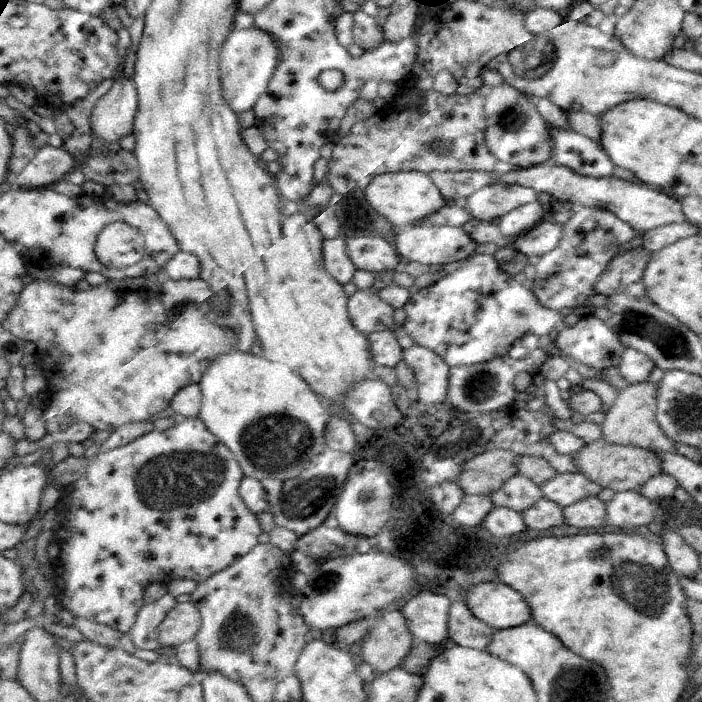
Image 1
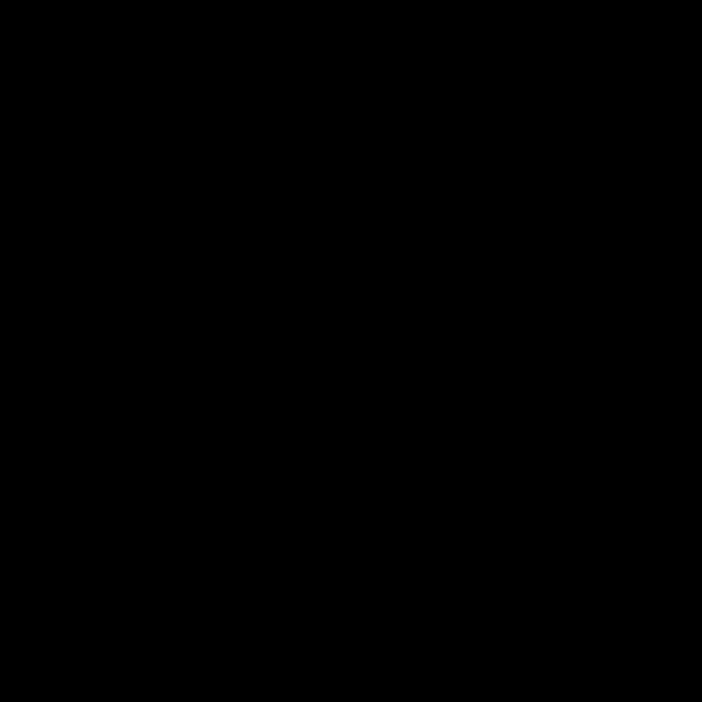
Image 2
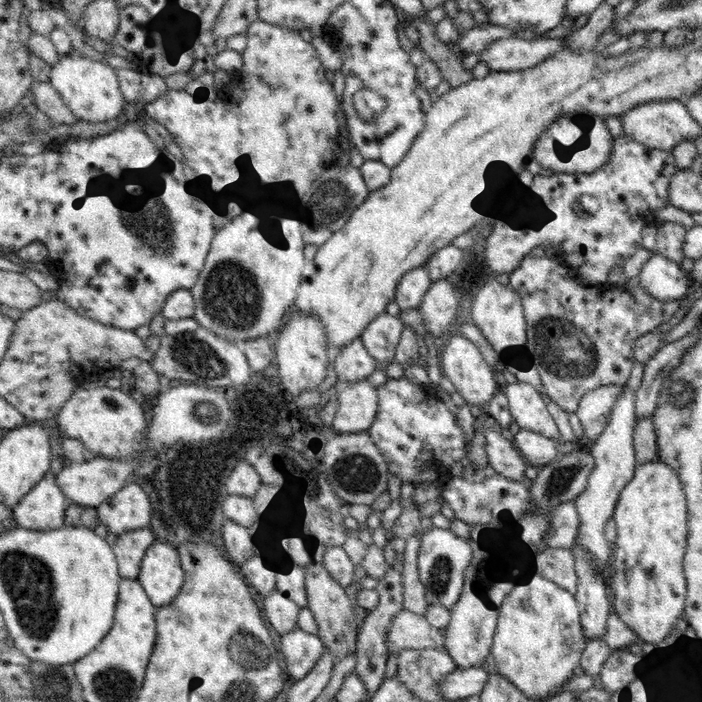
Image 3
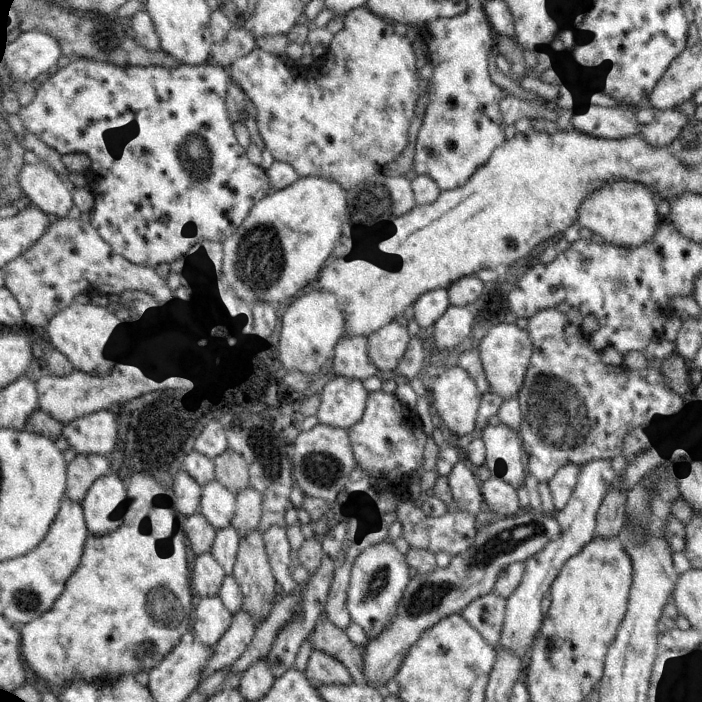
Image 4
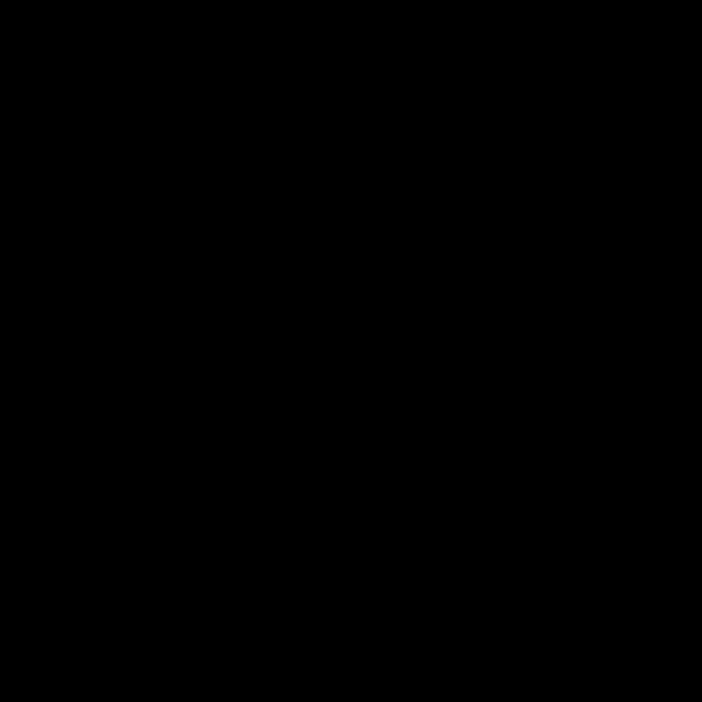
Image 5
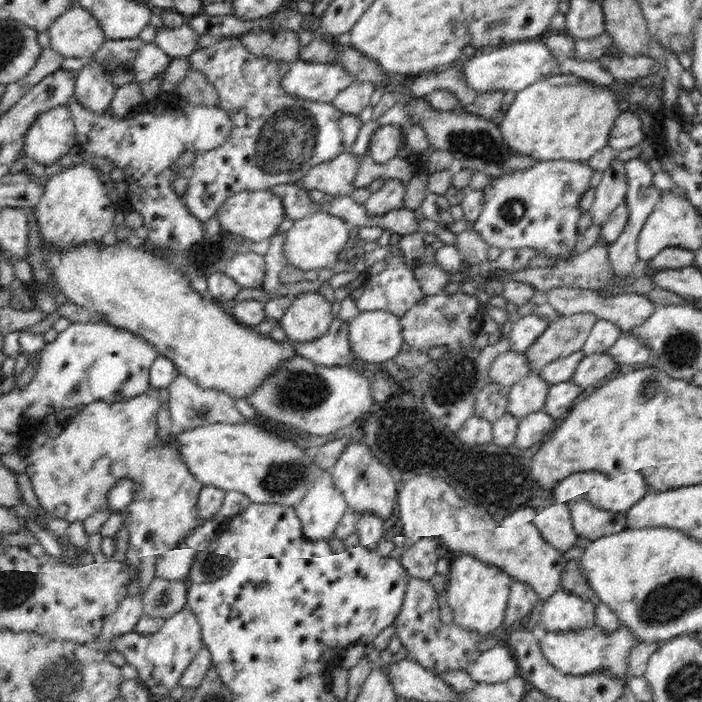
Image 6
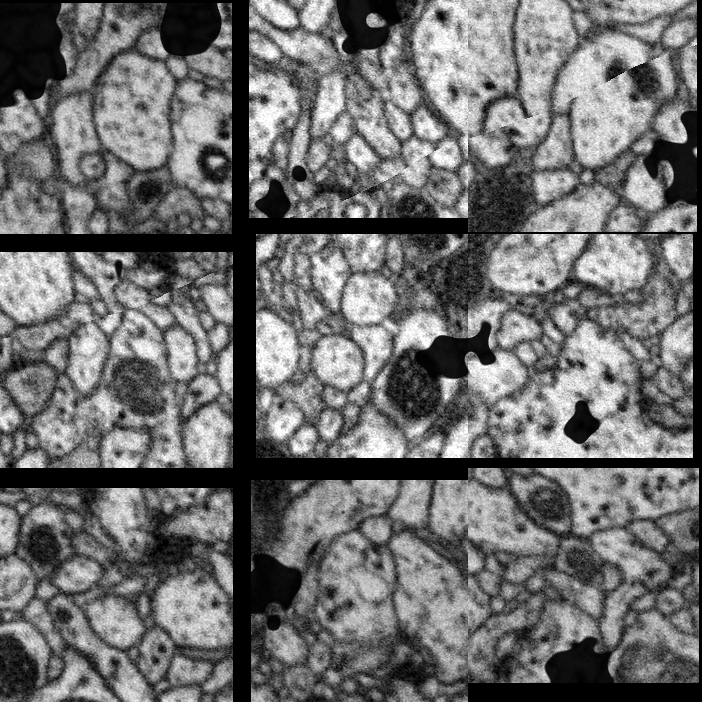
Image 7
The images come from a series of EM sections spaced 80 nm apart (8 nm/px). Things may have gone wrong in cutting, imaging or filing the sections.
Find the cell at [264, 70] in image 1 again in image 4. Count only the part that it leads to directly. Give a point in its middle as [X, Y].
[623, 212]

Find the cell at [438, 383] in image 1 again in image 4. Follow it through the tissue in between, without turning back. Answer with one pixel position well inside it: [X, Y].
[342, 399]

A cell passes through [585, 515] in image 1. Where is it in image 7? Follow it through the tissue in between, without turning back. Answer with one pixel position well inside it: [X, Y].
[404, 92]

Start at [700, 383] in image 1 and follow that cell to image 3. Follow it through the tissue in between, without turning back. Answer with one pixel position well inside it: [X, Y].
[420, 670]

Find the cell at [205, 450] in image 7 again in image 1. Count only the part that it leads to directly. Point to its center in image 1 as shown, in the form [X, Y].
[400, 198]

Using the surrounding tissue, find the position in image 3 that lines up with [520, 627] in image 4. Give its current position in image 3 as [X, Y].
[595, 564]

